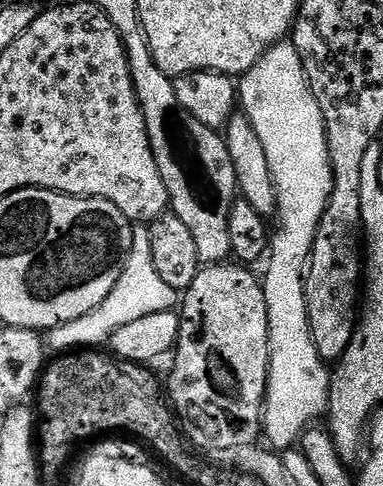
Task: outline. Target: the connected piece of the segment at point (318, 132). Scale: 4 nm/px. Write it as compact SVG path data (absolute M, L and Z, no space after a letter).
M283 42L274 44L271 48L263 53L262 57L255 62L252 67L244 73L240 80L240 108L241 111L250 119L252 126L256 130L256 135L260 138L261 144L264 146L264 154L268 154L268 166L272 170L272 178L274 179L274 189L276 190L276 198L278 199L278 210L276 213L276 221L278 220L278 229L273 229L270 237L270 247L268 249L270 265L266 268L266 276L264 275L266 289L266 301L268 302L268 326L270 327L270 369L268 370L268 386L266 387L266 405L262 408L261 431L266 431L265 443L274 450L290 450L301 441L303 432L311 427L315 422L327 415L326 404L330 400L330 374L331 369L328 367L327 361L322 360L318 356L316 346L312 342L312 334L310 333L310 323L308 322L308 314L306 313L306 265L310 258L312 250L312 242L314 235L318 229L320 218L326 209L326 203L330 197L330 191L334 189L334 175L332 174L332 166L330 165L330 155L328 154L328 146L326 145L326 127L324 126L324 118L320 106L316 102L316 98L310 89L310 83L306 80L306 75L302 69L300 62L300 54L296 50L293 42Z

